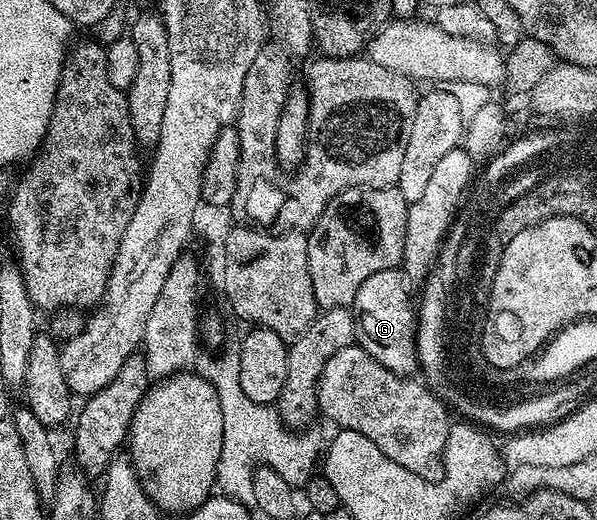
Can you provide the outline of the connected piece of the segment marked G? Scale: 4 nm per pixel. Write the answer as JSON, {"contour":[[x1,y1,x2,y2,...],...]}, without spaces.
{"contour":[[395,268,376,272,376,276,368,276,364,284,360,284,360,292,356,292,353,304,354,337,368,356,372,356,388,372,410,376,419,369,417,336,418,319,416,302,410,299,411,287,402,279,401,269]]}

